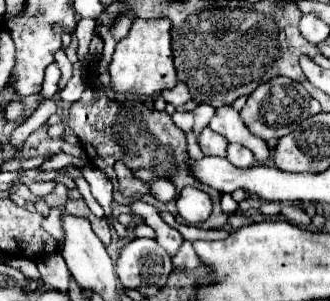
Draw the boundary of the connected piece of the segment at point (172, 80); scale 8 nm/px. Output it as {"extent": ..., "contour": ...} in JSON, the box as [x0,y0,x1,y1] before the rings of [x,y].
{"extent":[109,17,177,97],"contour":[[[137,17],[127,37],[117,43],[109,65],[109,73],[115,91],[153,97],[165,89],[173,89],[173,85],[177,85],[177,73],[173,67],[173,53],[171,53],[171,21]]]}

